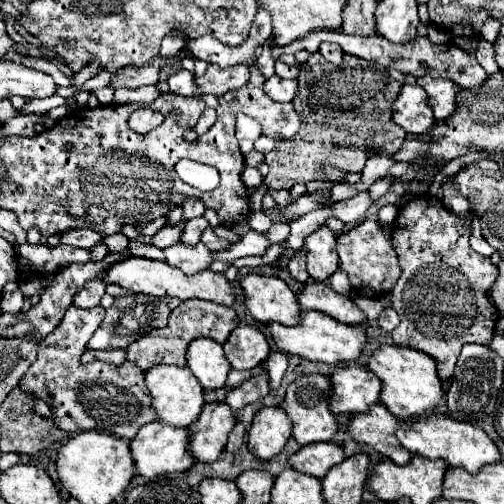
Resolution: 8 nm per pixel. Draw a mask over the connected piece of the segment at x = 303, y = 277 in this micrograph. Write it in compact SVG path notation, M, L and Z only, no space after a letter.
M298 251L292 261L288 263L288 271L292 275L294 281L298 283L306 283L308 281L308 273L306 273L306 255L302 251Z

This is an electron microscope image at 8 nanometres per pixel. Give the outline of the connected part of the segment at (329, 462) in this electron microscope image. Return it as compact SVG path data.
M314 443L300 447L288 461L290 465L306 475L322 479L334 465L344 461L346 455L336 443Z

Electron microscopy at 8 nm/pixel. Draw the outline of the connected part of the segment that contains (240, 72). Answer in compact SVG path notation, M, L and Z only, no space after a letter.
M210 65L202 77L196 77L198 91L202 95L224 95L230 89L240 89L248 83L248 65L234 65L234 67L218 67Z

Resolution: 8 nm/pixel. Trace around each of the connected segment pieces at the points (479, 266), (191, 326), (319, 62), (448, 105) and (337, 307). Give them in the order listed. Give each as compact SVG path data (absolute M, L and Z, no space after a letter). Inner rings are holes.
M416 195L400 207L400 213L392 225L392 247L398 253L402 275L392 289L392 309L400 315L400 325L392 331L396 345L418 349L434 357L438 367L438 377L442 381L450 379L456 367L456 359L464 343L488 345L494 335L494 325L498 321L498 311L488 299L488 289L498 277L498 267L484 255L470 249L470 217L460 217L450 213L444 203L432 195Z
M182 301L170 315L170 325L164 329L154 329L148 335L140 337L126 349L126 359L136 363L140 369L148 371L154 365L186 365L186 349L196 337L210 337L218 343L224 343L228 335L238 327L238 315L232 307L224 307L212 301Z
M312 55L300 65L296 81L298 91L292 105L296 105L302 127L292 139L288 139L288 147L276 147L266 155L270 173L264 177L264 183L272 191L290 189L296 183L308 183L312 179L342 183L346 175L346 157L340 149L344 147L372 153L372 149L378 149L374 139L384 139L386 155L394 155L404 143L404 131L400 131L390 119L392 99L396 99L402 85L376 61L344 55L342 65L332 65L324 61L322 55Z
M424 75L418 79L418 85L428 95L428 105L432 107L434 119L446 119L454 111L454 97L456 97L456 85L448 83L448 79L432 79L430 75Z
M310 283L298 295L298 303L302 309L314 309L330 315L332 319L346 323L346 325L366 325L366 315L358 309L358 305L346 297L336 293L326 283Z

